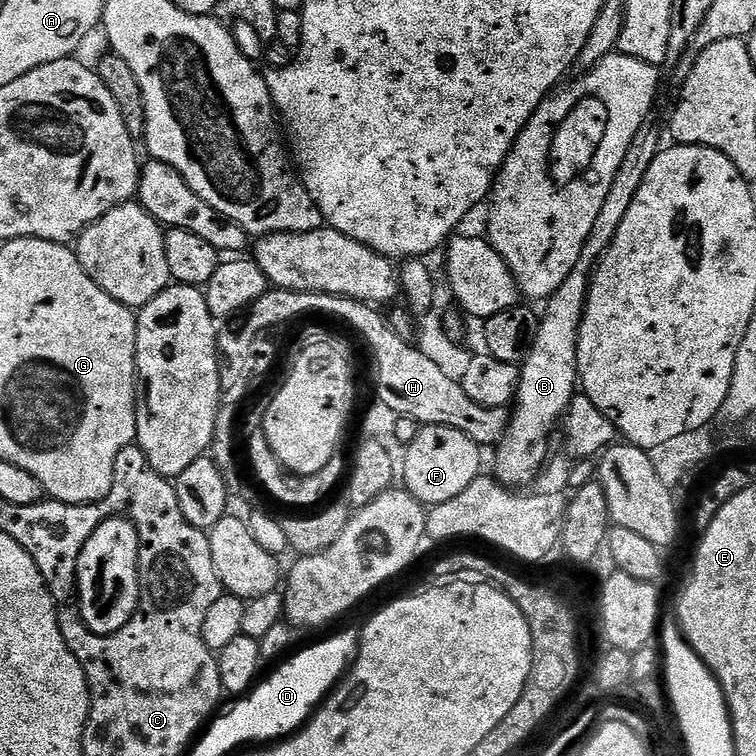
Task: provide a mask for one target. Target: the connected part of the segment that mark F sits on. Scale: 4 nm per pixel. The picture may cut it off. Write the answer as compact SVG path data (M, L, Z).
M450 426L421 427L420 433L403 449L404 481L403 487L417 502L425 506L435 506L442 502L450 502L450 498L458 498L470 482L474 482L482 474L480 468L481 445L474 443L462 430L454 430Z

